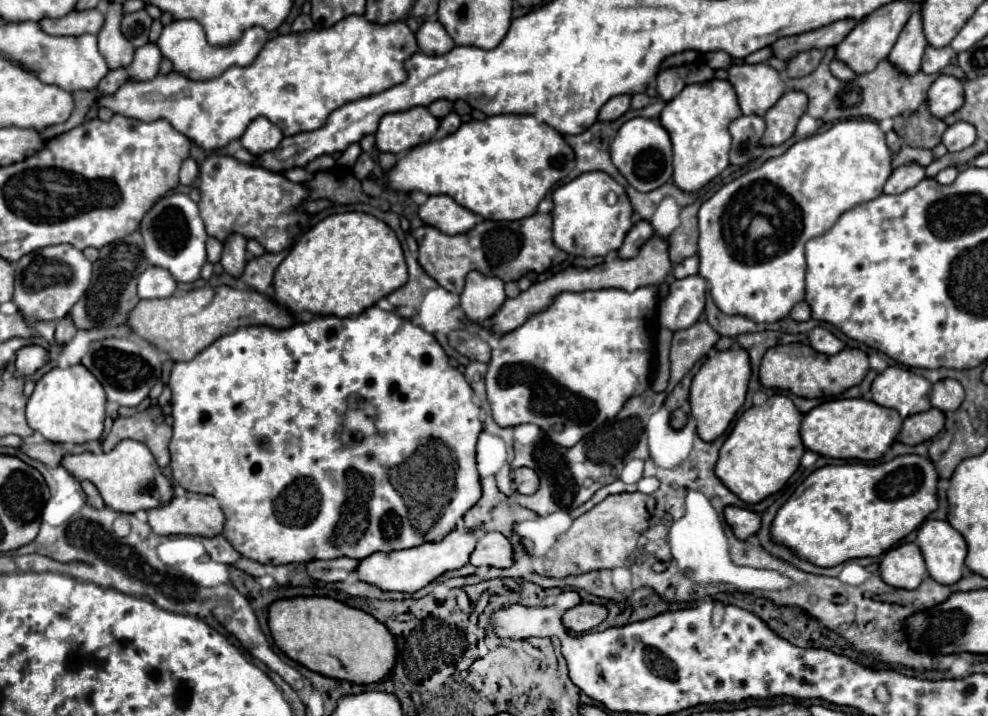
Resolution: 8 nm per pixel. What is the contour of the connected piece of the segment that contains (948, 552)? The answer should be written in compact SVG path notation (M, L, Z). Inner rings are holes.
M924 520L916 530L916 542L924 554L928 574L942 584L954 584L962 578L966 540L946 520Z

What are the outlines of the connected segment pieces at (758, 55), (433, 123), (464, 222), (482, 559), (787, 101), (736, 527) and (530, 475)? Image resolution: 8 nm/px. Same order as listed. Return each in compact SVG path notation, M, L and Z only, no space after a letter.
M766 46L751 55L747 56L744 59L744 62L747 64L757 64L766 61L772 56L772 50L770 46Z
M428 108L386 114L376 130L376 146L380 152L408 152L410 148L428 142L438 130L438 120Z
M430 196L426 204L420 206L418 216L444 234L462 234L478 224L478 216L450 196Z
M482 532L478 538L478 546L470 556L470 564L494 568L512 566L514 564L512 542L502 532Z
M786 92L766 114L766 132L760 138L762 146L780 146L784 144L796 130L800 116L806 112L806 94L802 92Z
M726 506L724 518L730 524L730 528L738 540L746 540L746 538L754 536L760 528L760 516L752 510L746 510L746 508Z
M516 468L512 472L512 478L518 486L520 494L534 494L538 490L538 474L532 468Z

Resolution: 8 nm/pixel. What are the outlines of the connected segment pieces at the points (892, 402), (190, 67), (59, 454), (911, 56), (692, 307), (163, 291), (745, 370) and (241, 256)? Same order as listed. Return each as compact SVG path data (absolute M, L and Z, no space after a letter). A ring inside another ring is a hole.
M888 366L882 374L876 376L876 380L872 382L872 400L880 406L886 406L886 408L894 408L898 410L898 414L902 418L910 416L910 414L918 414L918 412L926 412L930 410L930 400L928 400L928 394L930 394L930 388L932 384L920 376L920 374L914 374L902 366Z
M174 20L172 24L164 26L164 30L158 38L158 46L160 46L164 58L168 58L172 62L174 72L178 72L190 80L210 80L210 78L216 78L218 74L222 74L230 66L250 66L256 60L262 46L266 44L266 40L268 40L268 32L264 28L254 26L254 28L248 28L238 42L218 48L218 46L208 44L204 28L196 20Z
M42 442L42 444L24 444L20 448L30 458L40 460L48 468L58 468L62 458L68 454L80 454L88 452L90 444L60 444L60 442Z
M916 10L904 30L898 36L898 42L894 44L890 52L890 62L898 66L898 70L906 70L906 74L914 74L914 70L920 70L920 62L926 48L926 36L922 30L922 14Z
M688 276L670 284L670 294L658 306L658 320L662 328L672 332L692 326L706 304L708 282L702 276Z
M148 266L138 278L138 296L144 300L152 298L168 298L174 294L178 282L166 268Z
M744 348L718 350L714 352L712 358L710 356L706 358L702 368L692 378L692 386L690 386L690 406L692 406L692 414L696 416L696 430L702 440L712 442L726 432L732 418L744 404L750 376L752 376L752 368L748 360L748 352Z
M232 232L226 238L220 262L228 274L232 274L232 276L242 274L242 266L246 266L246 238L242 234Z

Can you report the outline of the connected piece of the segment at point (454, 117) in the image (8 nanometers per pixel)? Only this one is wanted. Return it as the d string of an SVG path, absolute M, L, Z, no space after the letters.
M450 112L446 118L440 120L440 128L442 128L442 132L446 132L446 134L452 134L454 130L458 130L460 124L462 124L462 122L460 122L460 116L458 116L456 112Z

